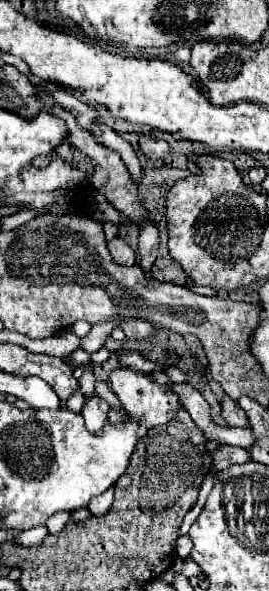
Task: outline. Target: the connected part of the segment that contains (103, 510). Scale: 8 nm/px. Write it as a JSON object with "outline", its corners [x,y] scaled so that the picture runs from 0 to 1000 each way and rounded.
{"outline":[[[409,827],[409,831],[387,831],[372,841],[349,841],[349,844],[335,848],[335,858],[327,858],[327,861],[335,861],[335,868],[342,868],[349,875],[372,875],[372,871],[394,871],[394,868],[401,868],[416,848],[424,848],[424,831]]]}

